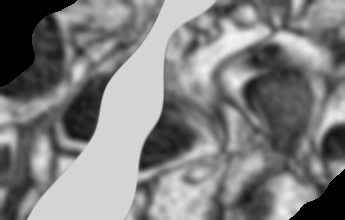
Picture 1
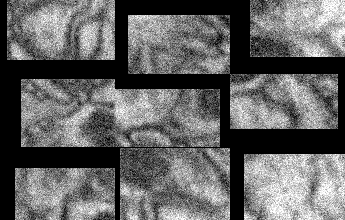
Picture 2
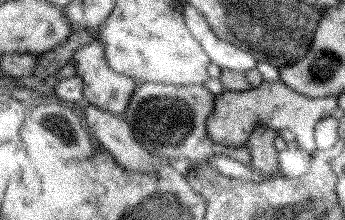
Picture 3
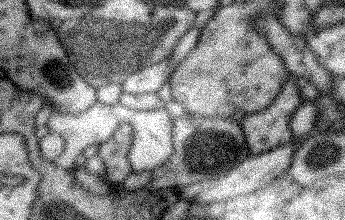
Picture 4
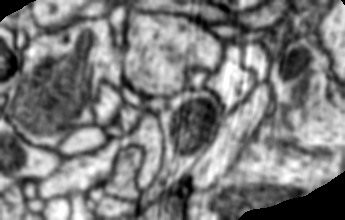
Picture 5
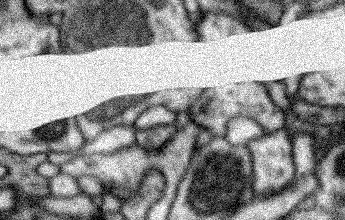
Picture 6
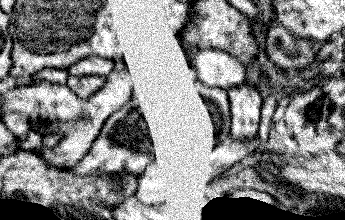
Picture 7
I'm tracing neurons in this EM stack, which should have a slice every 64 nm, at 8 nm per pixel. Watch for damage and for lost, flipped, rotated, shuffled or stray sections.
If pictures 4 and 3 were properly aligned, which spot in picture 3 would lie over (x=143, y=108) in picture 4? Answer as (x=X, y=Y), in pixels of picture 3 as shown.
(x=237, y=89)

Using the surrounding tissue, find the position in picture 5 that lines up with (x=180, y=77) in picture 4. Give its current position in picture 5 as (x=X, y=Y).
(x=129, y=73)

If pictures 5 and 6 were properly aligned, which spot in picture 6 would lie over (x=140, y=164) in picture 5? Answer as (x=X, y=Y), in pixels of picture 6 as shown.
(x=157, y=199)

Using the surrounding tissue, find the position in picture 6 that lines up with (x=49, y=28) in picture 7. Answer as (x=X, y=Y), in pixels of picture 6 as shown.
(x=102, y=36)

